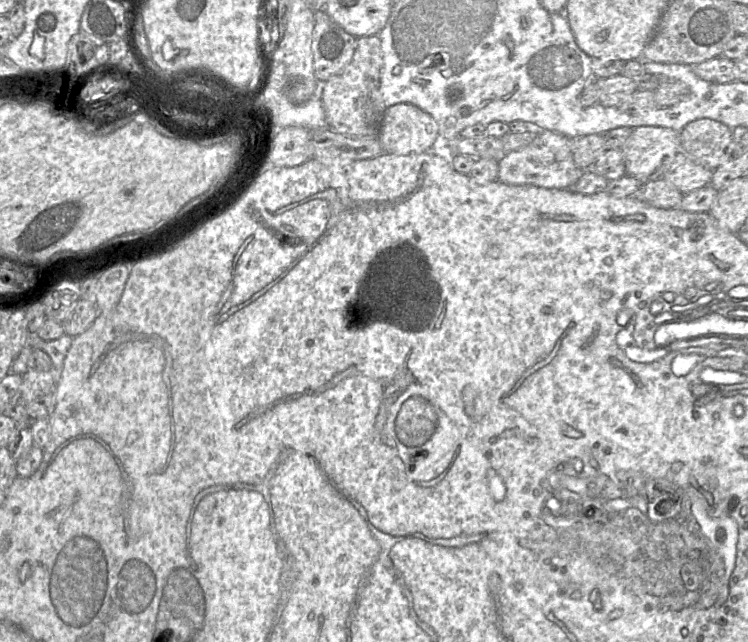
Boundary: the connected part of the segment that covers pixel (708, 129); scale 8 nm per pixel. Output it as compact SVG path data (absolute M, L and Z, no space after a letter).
M708 118L689 122L680 132L680 146L696 163L715 170L732 158L732 129Z

